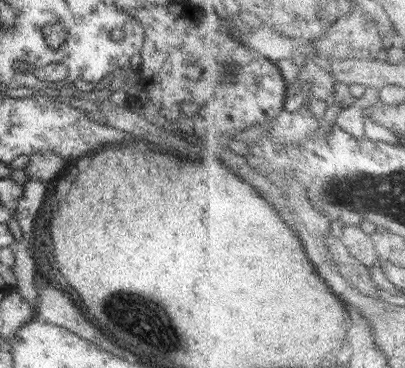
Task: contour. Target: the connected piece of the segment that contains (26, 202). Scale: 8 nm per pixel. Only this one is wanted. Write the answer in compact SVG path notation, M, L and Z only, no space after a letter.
M29 179L23 185L23 193L19 198L16 208L16 221L20 225L24 239L30 243L32 248L35 236L33 235L34 220L38 210L42 206L42 200L46 196L47 181Z

